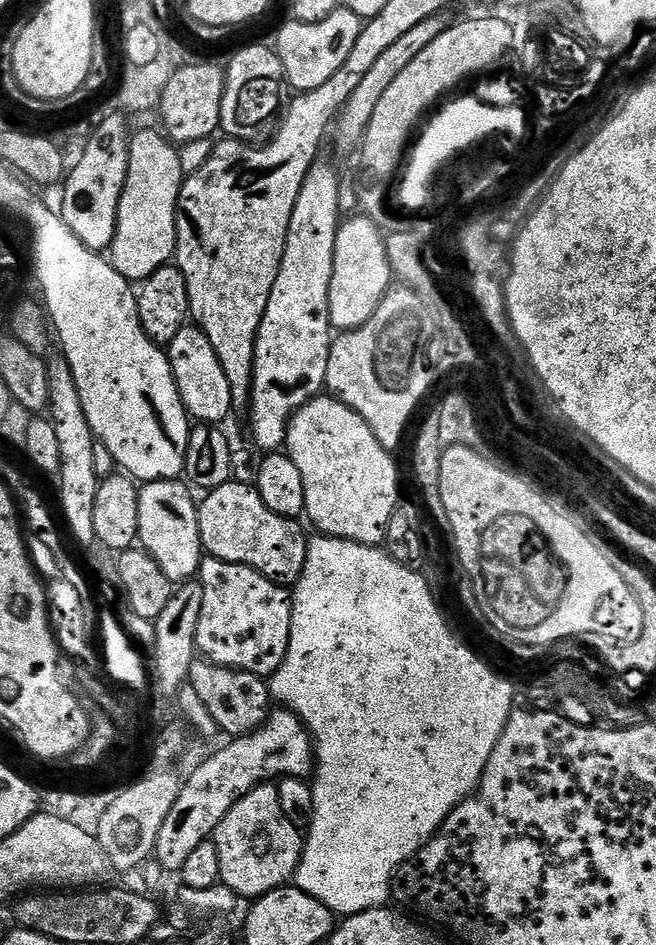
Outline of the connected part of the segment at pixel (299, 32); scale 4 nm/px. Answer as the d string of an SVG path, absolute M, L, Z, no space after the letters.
M337 6L322 22L306 22L289 18L280 28L274 47L282 62L282 70L286 70L289 89L293 93L318 90L318 86L330 82L342 66L346 66L346 58L350 58L354 46L358 46L358 38L362 34L365 21L350 9Z

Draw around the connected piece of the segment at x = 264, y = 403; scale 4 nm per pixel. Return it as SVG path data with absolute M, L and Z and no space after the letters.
M317 162L306 174L306 182L294 206L290 222L285 256L278 270L277 282L270 296L269 306L257 332L256 369L250 397L252 408L252 436L261 448L261 453L272 454L285 447L288 439L288 424L299 408L309 404L326 388L326 370L332 353L334 329L330 322L330 278L334 274L334 250L338 230L342 223L340 216L340 176L332 164Z

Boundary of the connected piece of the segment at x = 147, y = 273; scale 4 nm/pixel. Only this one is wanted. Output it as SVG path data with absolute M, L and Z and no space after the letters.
M148 128L145 132L137 131L131 151L128 183L120 200L120 230L110 252L116 255L116 269L128 281L143 282L176 255L180 191L186 179L186 169L181 153L160 130L155 132Z

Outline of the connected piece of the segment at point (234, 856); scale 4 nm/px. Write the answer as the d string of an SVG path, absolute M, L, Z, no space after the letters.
M272 782L259 784L230 809L214 833L222 862L223 887L231 889L240 898L259 898L275 888L285 887L300 869L305 839L305 833L286 818L279 787Z

